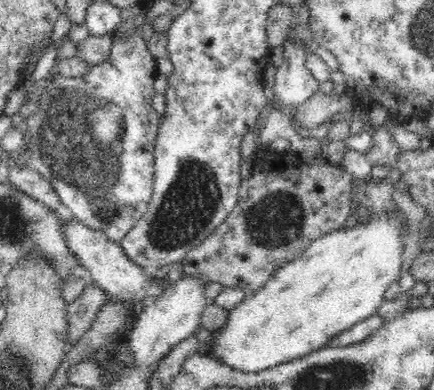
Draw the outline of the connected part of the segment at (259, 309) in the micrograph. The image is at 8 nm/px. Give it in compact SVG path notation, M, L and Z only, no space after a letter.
M391 211L390 213L391 214L385 214L385 216L371 214L371 216L367 216L367 220L361 222L361 224L357 223L356 226L351 228L343 227L342 229L331 231L330 233L324 234L313 240L300 257L285 263L276 271L275 276L273 276L263 288L259 288L257 292L254 292L250 297L245 297L234 309L229 311L225 326L214 334L212 345L209 348L209 354L235 370L246 373L256 373L305 356L310 352L325 346L333 336L344 332L354 324L377 313L379 306L381 306L381 302L384 301L382 294L391 284L393 284L393 282L395 282L395 280L399 281L401 264L403 264L403 231L401 231L402 222L400 222L400 214L398 214L397 211Z

